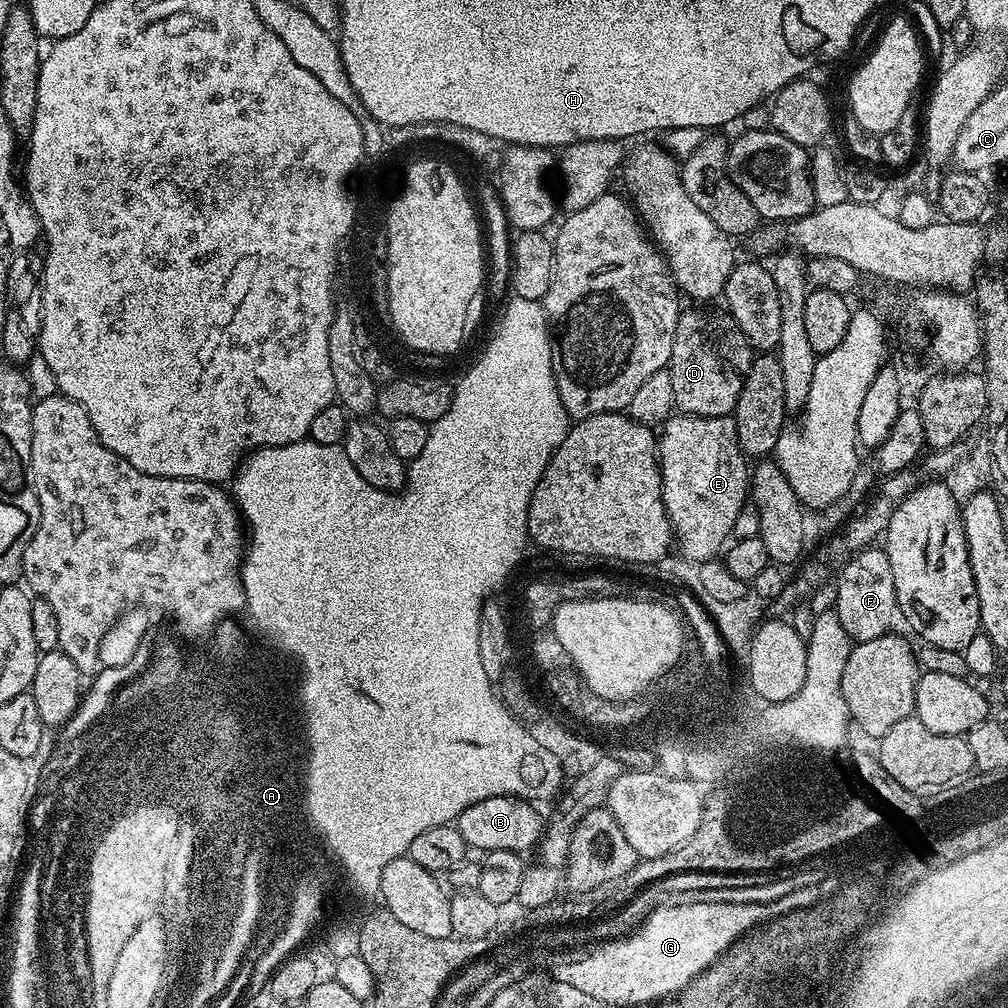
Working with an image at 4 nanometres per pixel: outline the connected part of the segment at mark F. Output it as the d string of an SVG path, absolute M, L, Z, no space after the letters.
M861 547L851 560L847 561L834 582L836 605L834 611L842 628L854 642L873 640L889 635L892 619L897 619L894 573L890 571L890 558L883 547Z

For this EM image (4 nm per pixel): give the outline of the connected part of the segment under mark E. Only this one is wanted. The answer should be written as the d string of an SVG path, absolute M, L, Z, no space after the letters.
M673 414L659 429L658 455L664 509L672 523L675 547L680 547L679 555L689 562L719 557L729 543L739 511L750 500L750 464L738 442L735 419L731 415L702 417Z

